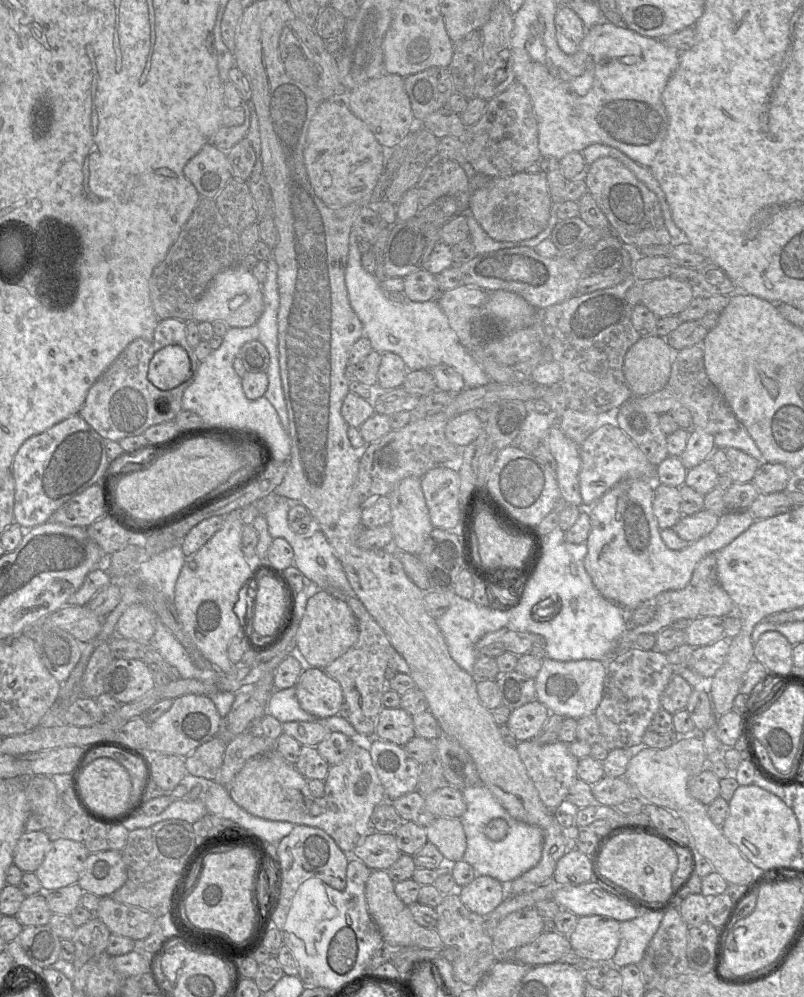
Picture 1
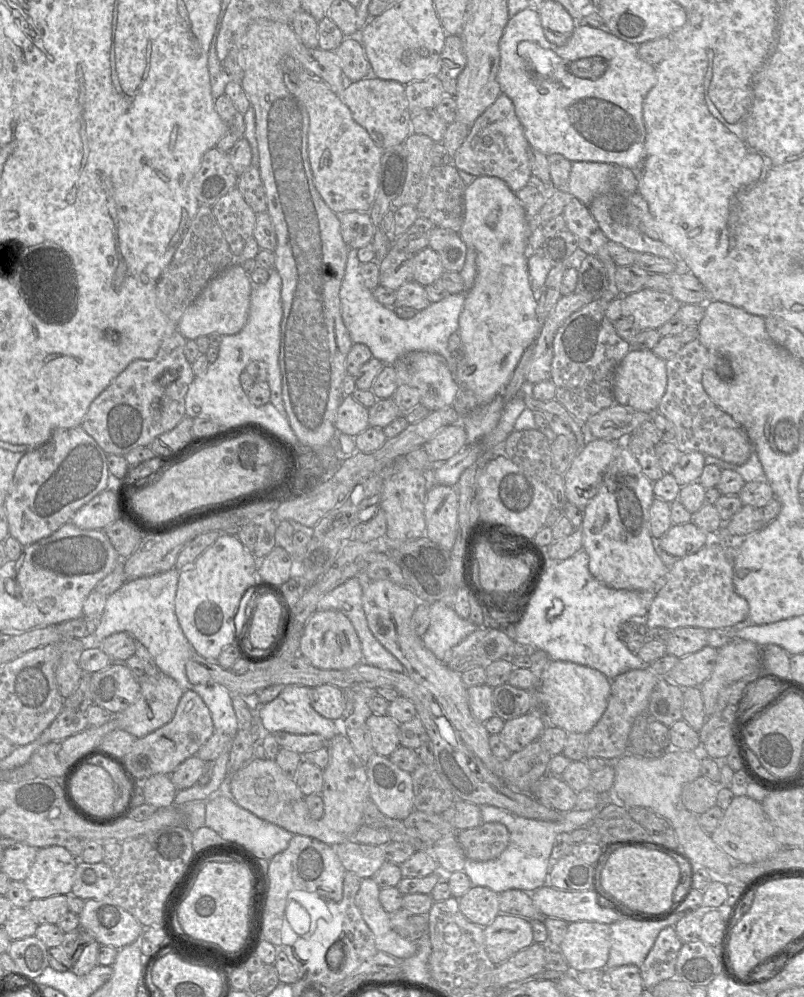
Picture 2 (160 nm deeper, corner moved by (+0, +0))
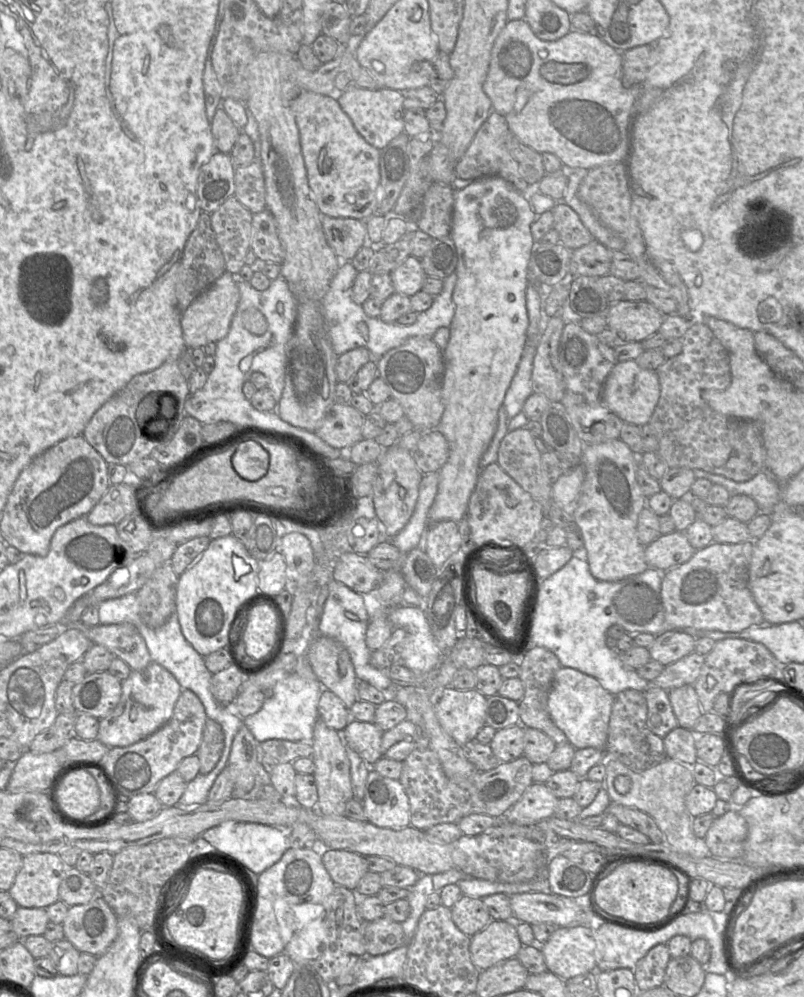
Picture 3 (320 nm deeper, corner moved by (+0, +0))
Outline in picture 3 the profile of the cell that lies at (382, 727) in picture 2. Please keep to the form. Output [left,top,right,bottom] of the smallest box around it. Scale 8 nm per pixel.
[342,720,383,767]

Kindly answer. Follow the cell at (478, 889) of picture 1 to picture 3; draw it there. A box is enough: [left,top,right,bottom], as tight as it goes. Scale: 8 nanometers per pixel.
[451,895,492,937]

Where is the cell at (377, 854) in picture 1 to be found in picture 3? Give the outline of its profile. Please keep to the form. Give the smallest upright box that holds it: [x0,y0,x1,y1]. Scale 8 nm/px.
[322,850,368,891]

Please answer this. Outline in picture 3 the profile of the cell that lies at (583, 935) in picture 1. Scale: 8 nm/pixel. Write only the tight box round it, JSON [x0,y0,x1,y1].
[538,926,597,980]

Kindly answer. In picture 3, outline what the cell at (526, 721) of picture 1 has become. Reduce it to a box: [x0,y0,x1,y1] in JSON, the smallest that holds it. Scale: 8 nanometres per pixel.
[489,723,525,763]

